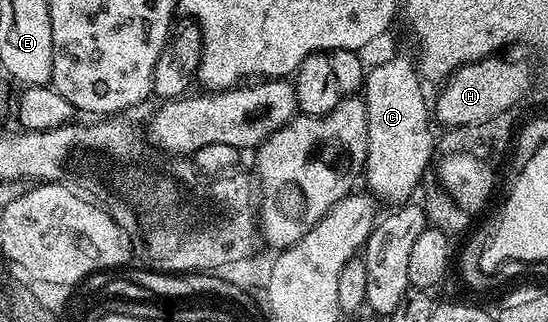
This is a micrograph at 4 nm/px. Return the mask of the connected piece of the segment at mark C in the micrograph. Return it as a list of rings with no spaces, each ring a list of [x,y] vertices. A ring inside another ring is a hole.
[[[396,55],[393,59],[388,59],[385,63],[380,63],[377,65],[373,71],[369,70],[364,76],[364,85],[362,88],[362,98],[364,104],[366,105],[366,125],[368,126],[368,152],[366,153],[366,161],[364,162],[364,170],[362,172],[362,179],[368,182],[367,190],[371,192],[377,200],[392,203],[388,205],[400,205],[405,201],[411,200],[413,198],[412,190],[419,188],[421,186],[422,180],[424,178],[424,173],[428,169],[429,163],[432,161],[432,152],[434,150],[434,135],[432,139],[432,127],[434,128],[433,120],[430,118],[430,99],[424,96],[425,84],[422,82],[422,76],[418,70],[417,64],[412,63],[404,55]]]

